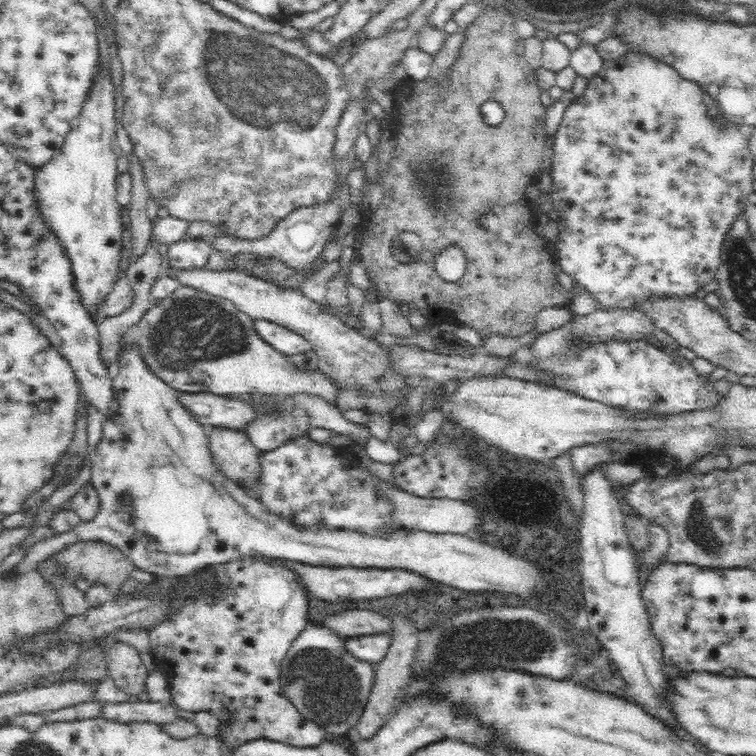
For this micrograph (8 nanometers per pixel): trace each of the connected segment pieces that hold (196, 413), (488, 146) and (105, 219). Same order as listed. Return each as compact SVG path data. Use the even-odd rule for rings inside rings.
M176 391L176 399L205 428L219 426L240 429L253 415L253 408L237 397Z
M500 4L484 5L484 8L482 7L478 11L474 20L467 27L459 28L462 31L461 49L454 65L450 66L450 70L446 74L438 74L437 70L434 70L426 78L412 82L410 88L396 88L396 90L392 90L392 98L394 99L389 115L389 126L392 134L394 134L394 142L391 146L389 157L385 160L385 164L381 164L381 168L375 176L375 184L380 186L383 192L382 198L377 204L377 207L373 209L363 206L362 203L360 205L361 221L356 224L356 228L350 230L354 232L358 242L360 242L356 254L368 268L370 277L377 283L379 297L392 299L393 301L403 300L411 305L418 305L426 318L436 320L436 322L446 322L446 320L450 320L454 316L459 321L470 326L472 331L476 331L476 335L479 338L479 345L482 345L490 336L494 335L506 336L508 338L522 338L522 336L536 329L538 314L542 310L546 310L546 308L567 308L572 305L572 300L574 300L571 294L560 284L560 271L557 264L554 264L555 249L553 243L542 240L538 236L540 233L535 227L533 207L527 204L524 197L524 189L528 184L536 181L537 172L540 170L540 166L543 166L546 161L547 151L544 147L544 138L547 136L547 107L542 104L542 88L538 84L537 72L528 65L528 62L524 58L525 38L522 38L516 31L516 27L514 27L516 19L516 16L510 10L510 6L500 6ZM488 100L499 102L505 112L503 120L497 126L486 124L484 118L482 118L482 104L488 102ZM407 230L414 230L422 237L422 254L420 260L413 264L398 262L390 254L389 240L393 236L396 236L397 232ZM452 242L458 244L458 246L462 246L464 252L466 252L466 256L468 256L468 272L466 272L464 278L457 282L444 281L435 272L436 254L442 248L448 246L448 244L452 244Z
M102 70L59 153L41 167L34 168L31 176L35 214L68 260L72 289L96 326L106 323L110 317L102 310L119 281L123 262L122 206L117 202L119 146L116 143L114 87L108 76L102 75Z

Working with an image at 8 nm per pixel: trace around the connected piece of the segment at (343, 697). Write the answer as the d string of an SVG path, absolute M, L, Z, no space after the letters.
M313 622L307 625L302 632L294 639L291 647L282 661L280 680L284 693L302 712L302 715L324 725L335 737L347 733L354 724L359 721L363 708L365 707L367 696L371 691L372 670L366 662L360 662L352 658L342 646L343 639L336 630L328 627L323 622Z

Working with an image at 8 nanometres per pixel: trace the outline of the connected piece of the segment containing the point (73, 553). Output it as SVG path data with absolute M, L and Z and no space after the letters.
M79 540L70 544L66 549L60 552L60 565L66 567L68 575L75 580L78 573L84 573L88 577L88 582L92 585L95 582L100 582L105 585L106 590L111 597L117 596L120 589L120 584L126 582L134 570L137 569L136 563L132 560L130 555L122 551L118 546L105 542L104 540Z

